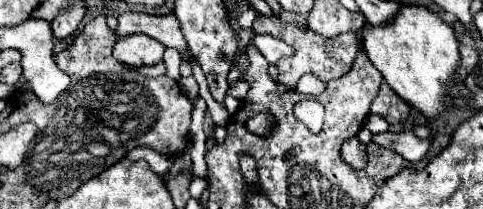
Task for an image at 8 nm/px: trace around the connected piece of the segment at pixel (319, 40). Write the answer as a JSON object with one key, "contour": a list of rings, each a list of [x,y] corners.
{"contour":[[[256,17],[254,25],[252,25],[252,31],[256,35],[272,35],[284,43],[288,43],[292,49],[294,49],[294,55],[290,57],[282,57],[276,67],[278,67],[278,81],[284,83],[286,87],[294,89],[298,79],[304,75],[304,73],[314,73],[318,75],[322,81],[332,81],[332,79],[338,79],[342,75],[346,75],[354,63],[354,55],[358,53],[358,47],[360,47],[360,41],[356,37],[356,33],[342,33],[338,35],[338,39],[326,39],[322,37],[320,33],[314,33],[310,31],[308,27],[302,27],[302,25],[294,25],[294,23],[284,23],[276,17]]]}

